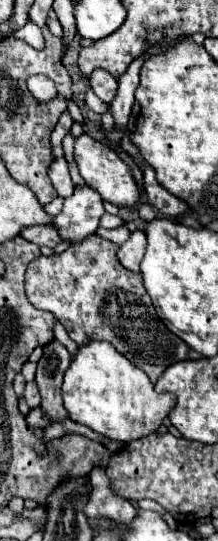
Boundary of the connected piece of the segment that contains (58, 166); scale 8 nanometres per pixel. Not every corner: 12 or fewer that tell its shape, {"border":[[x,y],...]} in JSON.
{"border":[[56,158],[48,176],[58,196],[74,194],[68,162]]}

